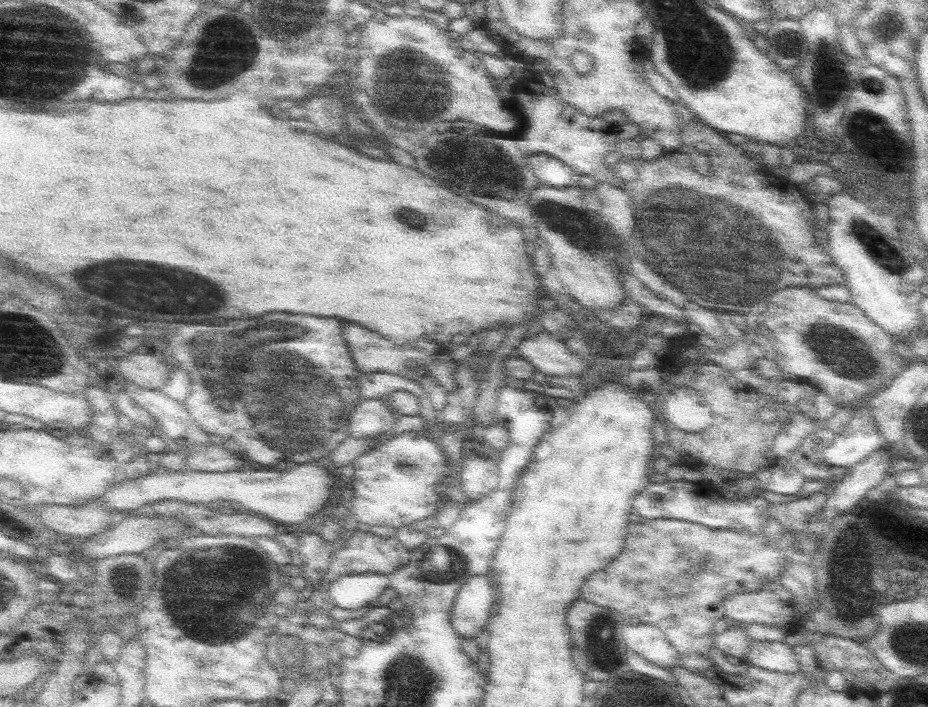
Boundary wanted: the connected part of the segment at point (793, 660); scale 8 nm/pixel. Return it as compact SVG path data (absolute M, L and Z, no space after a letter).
M752 641L747 657L751 664L764 670L787 674L800 671L800 661L794 647L785 641Z

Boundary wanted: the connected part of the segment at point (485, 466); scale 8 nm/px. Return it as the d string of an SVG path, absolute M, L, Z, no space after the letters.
M472 449L467 451L463 460L463 483L461 487L472 501L478 502L491 493L499 483L499 461L496 457L485 456Z

